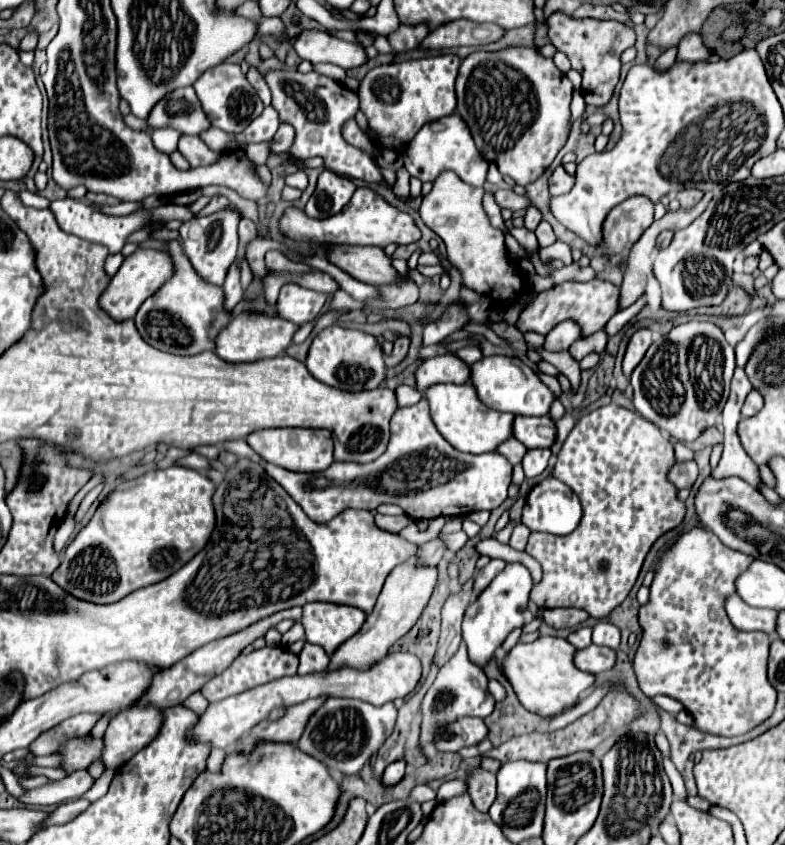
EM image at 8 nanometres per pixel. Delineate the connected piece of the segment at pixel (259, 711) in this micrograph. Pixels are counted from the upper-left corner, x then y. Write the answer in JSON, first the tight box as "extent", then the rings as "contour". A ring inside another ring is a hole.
{"extent":[189,653,421,749],"contour":[[[389,653],[385,659],[381,659],[375,667],[369,671],[353,671],[353,669],[339,669],[331,673],[313,673],[313,675],[293,675],[283,677],[273,683],[265,683],[259,687],[253,687],[245,693],[227,697],[223,701],[209,703],[203,715],[199,715],[197,723],[189,731],[189,741],[195,743],[207,743],[211,747],[229,749],[249,735],[249,731],[269,715],[273,707],[291,707],[293,703],[301,703],[303,699],[327,695],[327,697],[351,697],[361,699],[371,705],[383,705],[387,701],[395,701],[399,697],[407,697],[415,691],[417,683],[421,679],[421,661],[411,653]]]}

